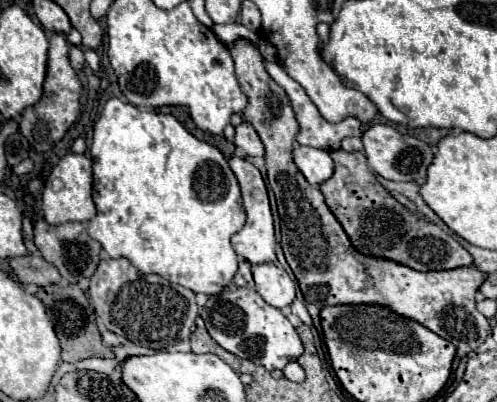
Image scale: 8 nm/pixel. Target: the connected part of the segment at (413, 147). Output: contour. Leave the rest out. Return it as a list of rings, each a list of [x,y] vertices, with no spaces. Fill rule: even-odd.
[[[374,124],[370,126],[364,136],[364,150],[368,156],[368,164],[374,172],[378,172],[382,178],[394,180],[394,182],[416,182],[416,184],[424,184],[426,178],[426,170],[434,160],[434,154],[430,150],[430,146],[414,136],[408,134],[400,134],[398,130],[394,130],[392,126],[386,124]]]

